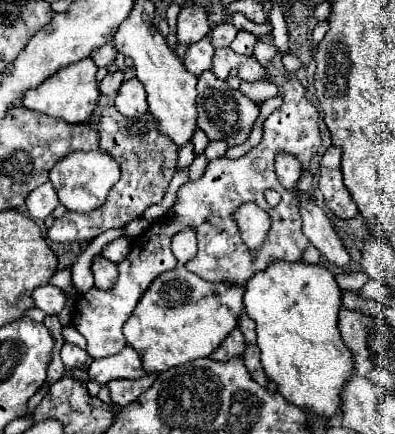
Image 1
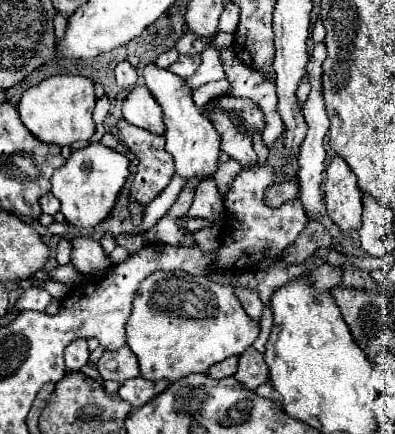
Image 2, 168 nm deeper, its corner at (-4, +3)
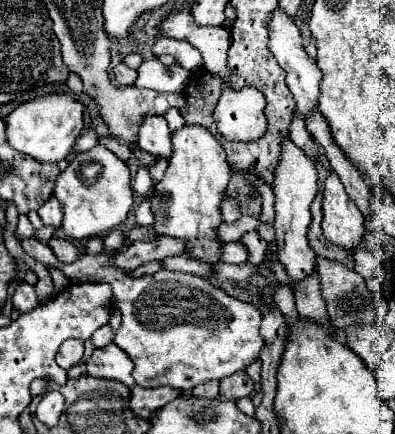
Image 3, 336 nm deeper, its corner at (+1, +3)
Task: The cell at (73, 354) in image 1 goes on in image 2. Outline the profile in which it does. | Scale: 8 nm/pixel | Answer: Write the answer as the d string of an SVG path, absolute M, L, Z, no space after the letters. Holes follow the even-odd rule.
M74 340L66 350L64 350L64 358L66 358L66 368L68 370L80 370L84 364L88 364L88 344L86 340Z

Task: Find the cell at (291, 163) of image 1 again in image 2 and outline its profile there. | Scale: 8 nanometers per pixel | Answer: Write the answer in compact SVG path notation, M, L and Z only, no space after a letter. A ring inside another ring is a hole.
M220 48L220 52L222 52L222 60L224 60L224 70L226 70L228 82L232 84L232 92L230 92L230 94L236 96L236 98L250 98L252 102L256 102L256 104L262 108L264 120L266 120L266 128L264 128L264 132L262 132L262 138L264 138L264 142L270 144L270 148L272 148L272 144L274 144L276 138L280 136L280 132L276 132L276 130L284 128L282 118L280 118L280 114L278 114L278 110L276 110L276 104L278 104L278 98L276 98L276 84L264 80L264 78L260 76L260 72L250 70L248 66L244 66L244 64L236 58L236 54L232 52L232 48Z

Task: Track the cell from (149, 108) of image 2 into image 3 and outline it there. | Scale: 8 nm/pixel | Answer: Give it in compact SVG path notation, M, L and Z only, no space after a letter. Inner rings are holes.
M149 116L149 120L145 120L145 124L141 124L137 144L139 144L139 148L143 148L145 152L149 152L155 158L171 160L173 144L171 144L171 132L167 128L165 118Z

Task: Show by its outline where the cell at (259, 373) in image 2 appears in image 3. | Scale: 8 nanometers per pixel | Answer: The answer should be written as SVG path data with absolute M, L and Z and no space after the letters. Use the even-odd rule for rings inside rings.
M237 372L219 382L219 400L239 400L253 394L253 380L247 372Z

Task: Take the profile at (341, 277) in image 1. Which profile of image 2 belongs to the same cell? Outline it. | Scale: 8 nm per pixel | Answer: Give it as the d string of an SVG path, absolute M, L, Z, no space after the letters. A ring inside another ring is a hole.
M320 264L318 268L312 270L312 278L316 280L316 286L320 290L330 290L340 284L342 280L342 268L330 266L330 264Z

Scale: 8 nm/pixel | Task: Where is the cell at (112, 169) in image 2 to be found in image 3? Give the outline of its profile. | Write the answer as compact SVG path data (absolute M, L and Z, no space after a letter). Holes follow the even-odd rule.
M93 146L87 152L75 156L73 162L57 176L55 196L61 202L63 224L61 230L67 238L85 240L91 236L103 236L121 222L127 220L133 204L133 188L129 166L103 146Z

